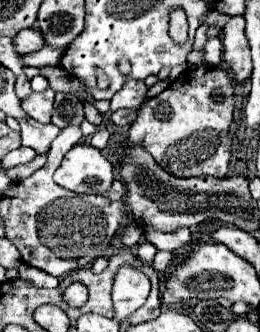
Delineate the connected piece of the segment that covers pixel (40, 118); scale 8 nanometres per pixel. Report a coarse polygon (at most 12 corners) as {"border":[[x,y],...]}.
{"border":[[53,90],[33,92],[21,108],[37,122],[51,120]]}

